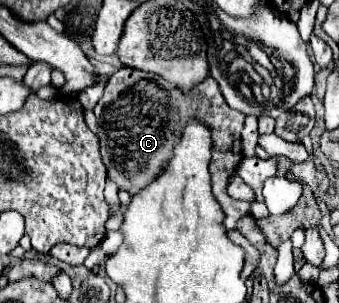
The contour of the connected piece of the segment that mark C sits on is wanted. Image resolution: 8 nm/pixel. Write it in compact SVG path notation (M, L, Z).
M121 67L109 77L103 97L93 111L99 123L103 165L107 167L109 179L115 181L119 189L129 195L139 193L163 171L163 167L167 167L173 157L173 147L181 139L181 129L189 121L201 121L211 131L213 139L213 159L209 169L213 177L213 197L225 213L225 229L235 229L237 219L249 213L249 203L235 201L227 195L229 179L243 159L241 129L245 115L227 105L219 85L201 85L201 93L181 93L175 85L163 87L139 69Z

